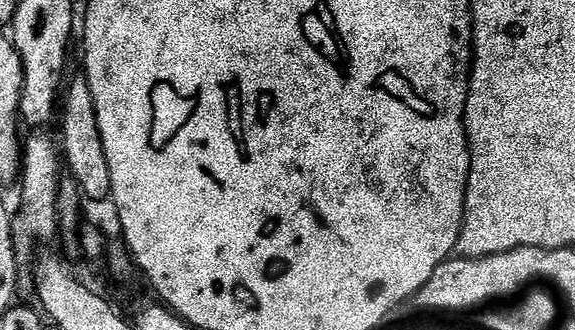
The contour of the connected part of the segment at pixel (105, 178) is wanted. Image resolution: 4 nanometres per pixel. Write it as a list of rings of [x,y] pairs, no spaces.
[[[85,76],[69,78],[68,84],[64,89],[64,102],[60,107],[60,121],[62,117],[62,141],[60,137],[60,149],[64,154],[64,165],[68,170],[69,176],[75,185],[78,186],[81,196],[90,201],[107,200],[110,197],[110,188],[112,187],[112,175],[108,171],[108,155],[104,155],[104,143],[100,135],[100,127],[96,119],[96,107],[92,99],[92,91],[88,87]]]

